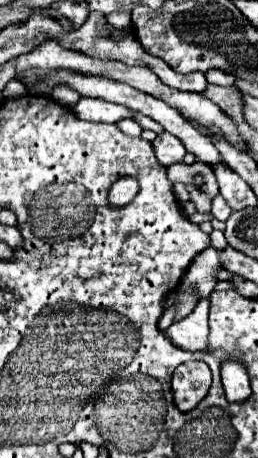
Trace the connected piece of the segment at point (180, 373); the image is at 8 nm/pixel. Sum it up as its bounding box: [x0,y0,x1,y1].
[172,360,212,412]

